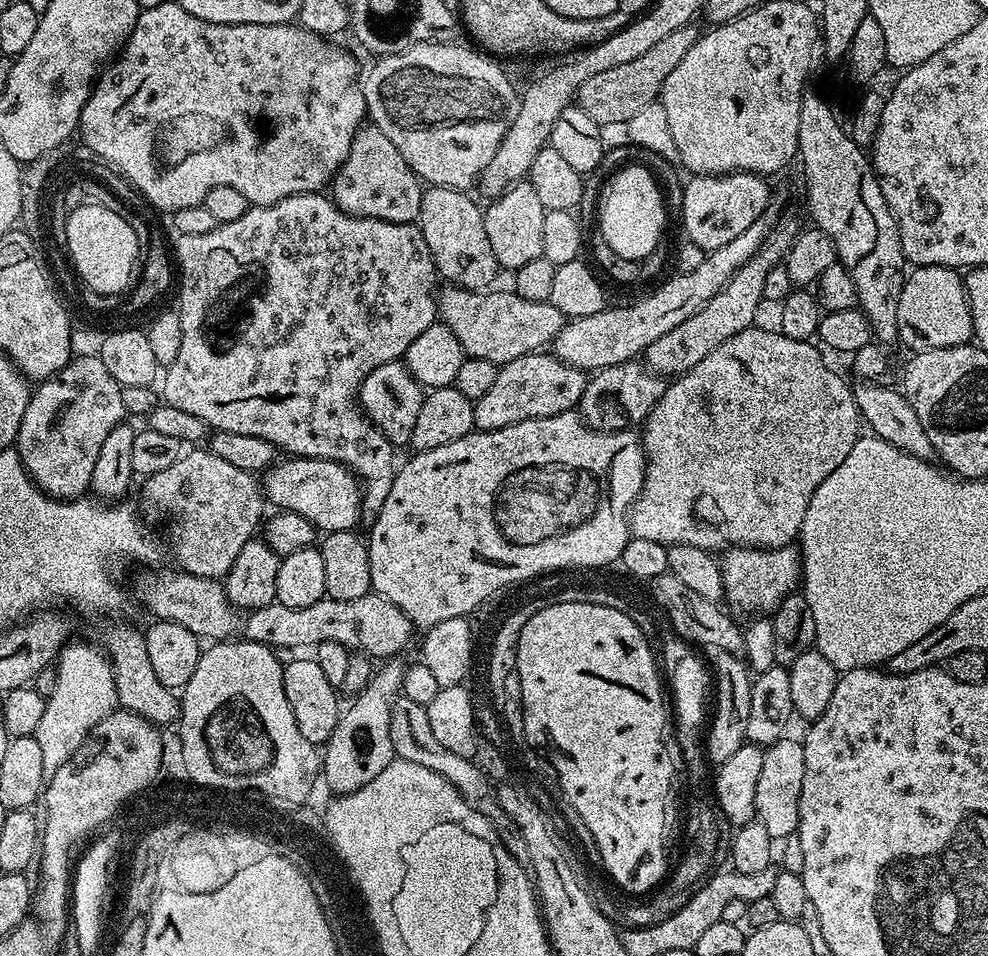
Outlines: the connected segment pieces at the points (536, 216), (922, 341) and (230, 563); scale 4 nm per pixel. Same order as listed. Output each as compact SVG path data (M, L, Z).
M511 184L489 204L492 205L483 209L486 238L490 238L490 250L494 250L494 258L501 269L515 270L544 255L542 229L546 227L546 212L532 184Z
M922 264L913 267L904 277L902 298L898 298L899 343L901 345L904 343L906 347L912 348L913 353L917 353L966 344L972 339L972 311L968 301L968 292L964 289L964 276L957 269L937 264Z
M207 447L185 451L174 466L143 481L144 500L152 512L172 519L172 552L181 569L195 576L223 578L234 566L242 546L250 542L265 519L266 497L253 473L218 458Z

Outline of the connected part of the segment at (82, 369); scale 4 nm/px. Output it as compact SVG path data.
M99 355L79 356L69 360L62 370L35 385L26 406L26 414L22 414L22 426L14 445L33 482L57 500L74 500L83 497L91 489L94 462L98 462L98 454L102 454L102 442L126 416L122 406L122 386L114 374L102 366Z

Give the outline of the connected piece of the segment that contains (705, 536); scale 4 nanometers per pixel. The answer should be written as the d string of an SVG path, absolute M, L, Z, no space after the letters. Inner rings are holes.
M753 326L734 334L734 338L726 338L718 350L710 350L698 366L689 372L675 377L665 387L662 398L658 398L650 414L642 425L642 443L646 463L644 465L644 485L632 504L628 517L628 527L632 536L650 538L650 542L658 542L665 546L689 544L709 550L727 549L729 546L751 546L754 548L785 548L791 545L800 535L800 527L806 518L806 506L810 506L810 498L842 462L846 462L846 454L854 450L856 441L862 435L860 411L851 387L820 357L821 349L815 343L806 340L786 338L779 330L767 332L764 328Z

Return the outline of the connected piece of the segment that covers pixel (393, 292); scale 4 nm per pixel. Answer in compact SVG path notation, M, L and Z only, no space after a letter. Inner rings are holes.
M303 192L297 196L282 198L273 204L258 204L250 206L246 210L246 214L242 214L240 218L234 218L234 222L226 222L225 224L217 224L214 230L210 230L204 234L186 234L185 236L177 235L176 248L174 244L174 260L178 265L178 288L180 284L180 305L178 311L180 321L182 322L182 347L178 350L178 358L174 358L172 364L167 365L165 374L162 376L162 384L164 380L164 392L162 388L163 399L170 406L178 406L178 410L186 410L186 414L194 414L194 418L202 418L202 422L208 425L209 429L221 432L222 430L230 430L230 434L254 434L254 438L266 438L268 442L273 444L283 453L291 454L293 457L309 456L310 458L322 458L323 460L336 460L339 464L344 464L351 472L355 472L362 489L360 494L360 511L365 521L371 522L376 519L378 510L382 510L383 503L386 502L386 494L390 494L390 486L396 477L396 469L398 467L398 459L396 460L397 449L386 438L386 434L382 434L382 430L378 430L378 426L373 424L371 418L364 413L360 407L358 393L362 382L366 378L366 374L370 374L370 370L374 370L378 366L382 366L391 360L400 360L405 355L407 347L427 327L437 323L438 320L438 287L436 288L436 280L438 281L438 273L436 263L430 254L430 246L426 246L426 238L420 233L416 224L399 224L398 222L386 222L378 218L362 218L361 216L351 216L341 210L340 207L327 195L320 192Z

